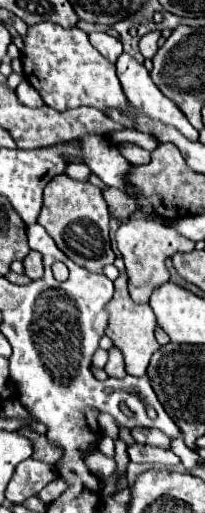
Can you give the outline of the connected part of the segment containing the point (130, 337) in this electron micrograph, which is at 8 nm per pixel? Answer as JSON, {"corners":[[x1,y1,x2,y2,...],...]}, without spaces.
{"corners":[[121,273,119,279,115,281,115,295,109,301,107,311,109,311,109,323,107,323,105,335,111,337,113,345,121,349,121,353,125,357,127,373,129,375,139,375,139,377,145,375,151,355,159,349,159,343,153,337,153,331,155,331,157,323,155,323,155,315,153,315,153,311,151,311,149,305,137,305,137,303,133,303,133,299,129,295,129,289,127,289,125,273]]}

